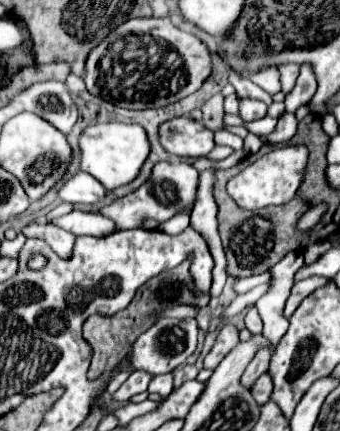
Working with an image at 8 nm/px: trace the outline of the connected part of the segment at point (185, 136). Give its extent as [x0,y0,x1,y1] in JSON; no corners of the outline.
[158,117,214,157]

